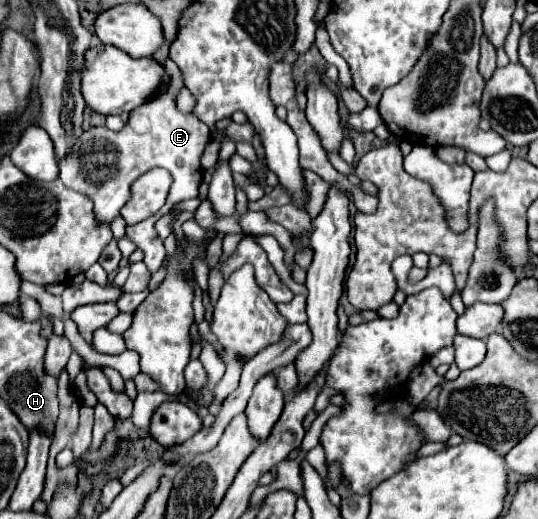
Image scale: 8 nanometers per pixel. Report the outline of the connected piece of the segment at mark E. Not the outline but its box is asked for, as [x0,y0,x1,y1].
[60,58,210,272]

